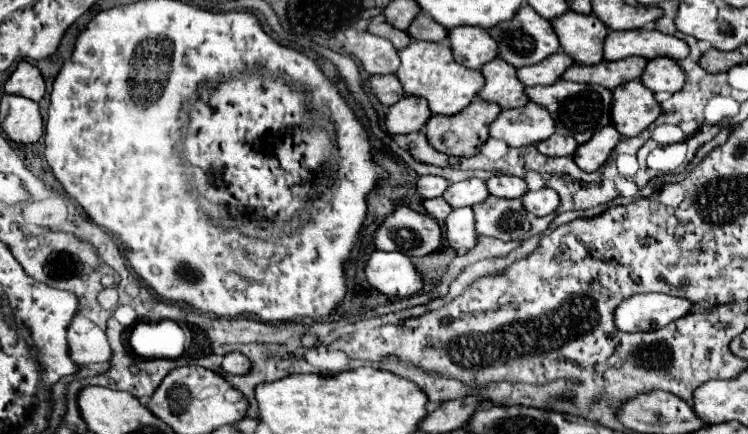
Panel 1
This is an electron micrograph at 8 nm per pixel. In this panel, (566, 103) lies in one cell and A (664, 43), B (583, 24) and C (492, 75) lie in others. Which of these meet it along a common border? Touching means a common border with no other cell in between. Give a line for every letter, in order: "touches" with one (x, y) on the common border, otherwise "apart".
A: apart
B: apart
C: touches (527, 94)

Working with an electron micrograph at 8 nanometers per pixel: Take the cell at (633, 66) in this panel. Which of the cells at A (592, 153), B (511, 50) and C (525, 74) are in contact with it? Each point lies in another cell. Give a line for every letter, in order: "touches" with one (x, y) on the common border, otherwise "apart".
A: apart
B: apart
C: touches (566, 69)

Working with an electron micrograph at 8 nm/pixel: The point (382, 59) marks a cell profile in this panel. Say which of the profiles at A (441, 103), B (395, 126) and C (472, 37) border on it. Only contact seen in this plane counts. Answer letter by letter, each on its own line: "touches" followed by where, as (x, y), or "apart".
A: touches (400, 61)
B: apart
C: apart

